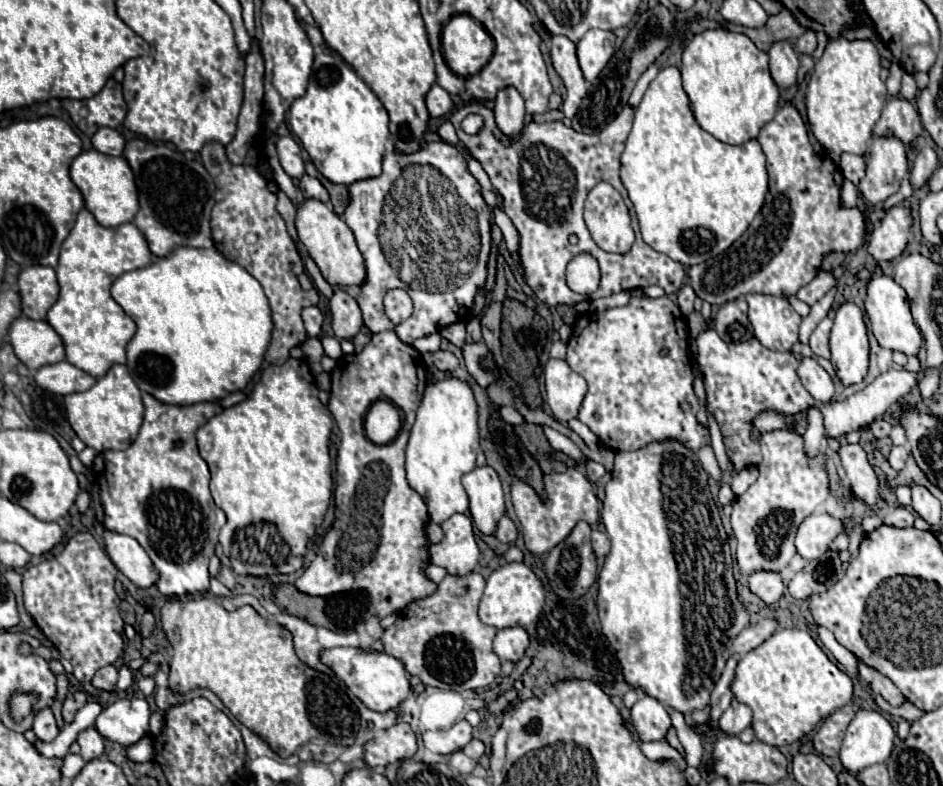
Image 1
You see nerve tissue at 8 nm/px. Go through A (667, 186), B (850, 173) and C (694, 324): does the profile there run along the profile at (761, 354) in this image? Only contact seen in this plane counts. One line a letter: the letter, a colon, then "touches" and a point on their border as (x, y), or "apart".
A: apart
B: apart
C: touches (699, 333)

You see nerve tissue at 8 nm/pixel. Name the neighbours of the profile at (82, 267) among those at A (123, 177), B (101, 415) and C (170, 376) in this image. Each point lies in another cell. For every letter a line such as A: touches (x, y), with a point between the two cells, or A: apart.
A: touches (104, 225)
B: touches (109, 369)
C: touches (123, 308)

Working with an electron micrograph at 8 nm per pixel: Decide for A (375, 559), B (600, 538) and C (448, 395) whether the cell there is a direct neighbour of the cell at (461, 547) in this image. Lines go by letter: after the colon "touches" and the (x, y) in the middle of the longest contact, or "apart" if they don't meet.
A: touches (427, 554)
B: apart
C: touches (453, 514)

